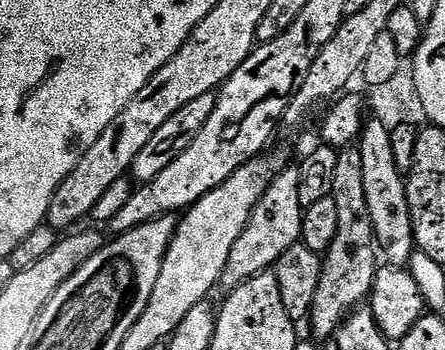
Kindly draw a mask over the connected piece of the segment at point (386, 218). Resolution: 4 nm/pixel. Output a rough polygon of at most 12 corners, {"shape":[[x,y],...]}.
{"shape":[[369,117],[358,139],[366,204],[389,263],[416,237],[392,131]]}

